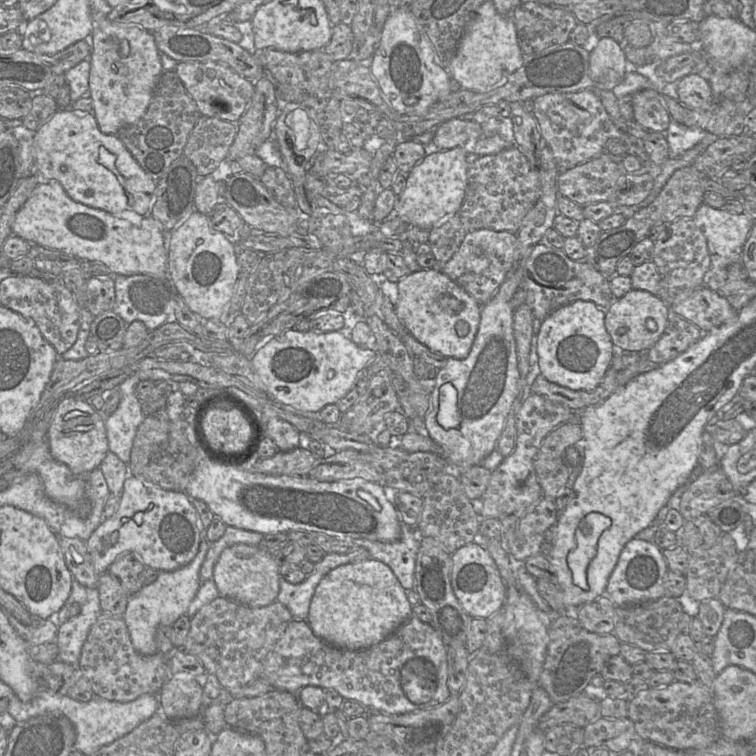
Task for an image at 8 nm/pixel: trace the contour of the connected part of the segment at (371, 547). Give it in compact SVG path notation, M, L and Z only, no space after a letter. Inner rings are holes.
M401 522L400 538L393 542L352 539L352 546L365 548L371 558L389 566L405 590L415 590L415 566L420 536L415 528Z

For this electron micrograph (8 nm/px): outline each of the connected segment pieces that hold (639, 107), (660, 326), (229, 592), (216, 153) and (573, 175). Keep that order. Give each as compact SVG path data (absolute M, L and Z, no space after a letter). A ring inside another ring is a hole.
M645 89L634 94L632 99L634 120L649 132L665 132L671 117L664 100L657 91Z
M632 289L606 310L605 328L617 350L647 354L666 330L671 313L670 307L659 297L647 291Z
M236 544L225 548L218 558L213 579L220 593L248 607L265 607L277 600L280 589L280 565L271 554L259 546Z
M201 115L183 154L191 160L200 176L208 176L227 159L236 135L237 123Z
M601 154L587 162L581 163L572 169L561 171L558 177L558 193L571 201L577 203L581 207L585 207L590 204L598 202L610 202L613 194L618 187L618 180L621 177L622 171L621 164L617 164L606 154Z

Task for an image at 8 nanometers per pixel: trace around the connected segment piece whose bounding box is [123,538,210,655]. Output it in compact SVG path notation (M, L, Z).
M202 538L198 553L187 565L174 571L161 571L157 579L139 592L129 597L123 615L134 649L142 655L153 655L158 652L155 642L156 629L160 625L173 625L177 619L186 615L200 586L200 569L210 546L207 538Z

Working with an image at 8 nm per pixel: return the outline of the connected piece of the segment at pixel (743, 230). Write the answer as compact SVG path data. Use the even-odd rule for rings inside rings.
M704 203L698 208L693 220L706 238L711 259L710 269L705 275L703 286L718 292L725 283L728 267L741 261L744 244L755 221L747 213L732 214L723 209L714 209Z

